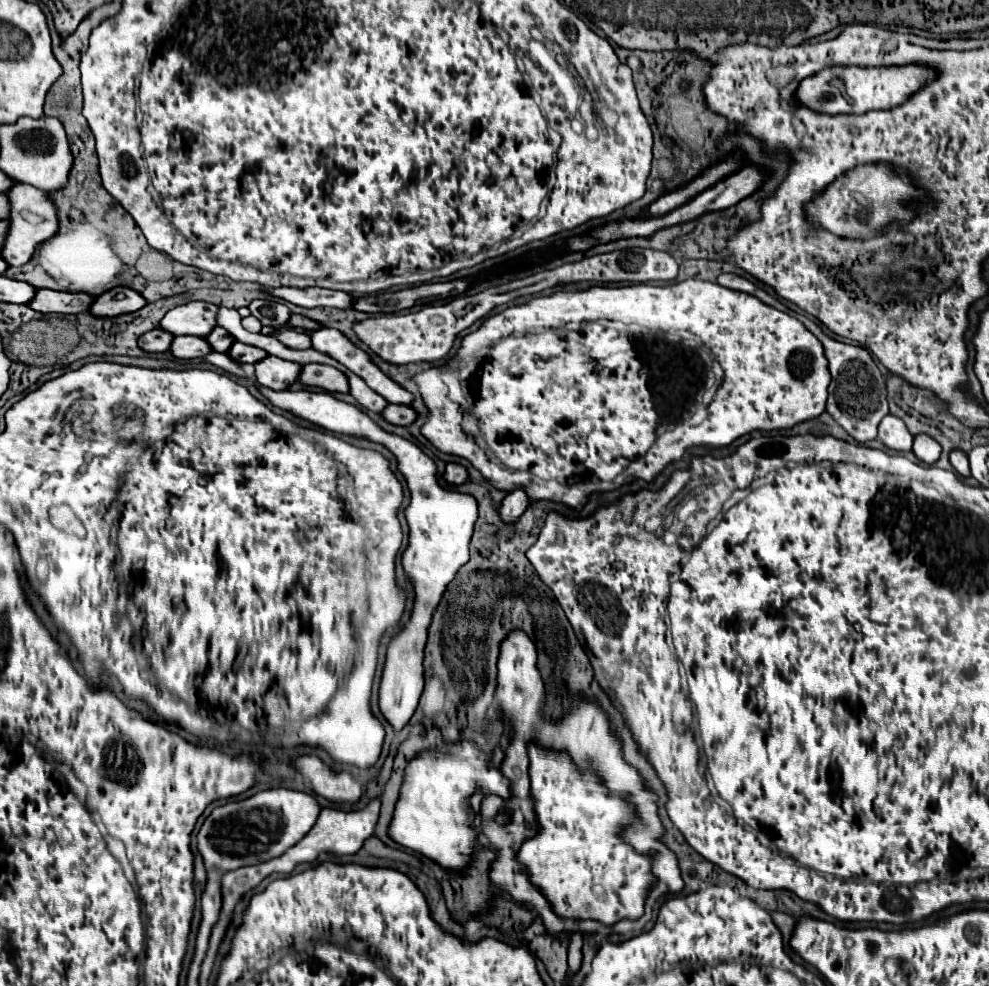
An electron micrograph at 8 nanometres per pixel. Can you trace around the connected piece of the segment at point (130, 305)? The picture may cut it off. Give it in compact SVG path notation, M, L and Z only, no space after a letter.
M114 287L94 299L94 303L90 307L90 315L116 317L116 315L124 315L124 313L134 313L144 305L146 305L146 299L140 293L136 293L134 289Z

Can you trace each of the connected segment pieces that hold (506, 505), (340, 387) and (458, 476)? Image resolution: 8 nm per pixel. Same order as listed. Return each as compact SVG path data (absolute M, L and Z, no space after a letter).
M516 489L504 497L502 505L498 507L498 515L500 519L504 519L504 523L516 523L516 519L520 519L520 515L526 511L528 505L530 501L526 493L522 489Z
M316 363L304 365L298 375L298 381L306 387L320 387L328 393L348 393L350 389L346 375L342 375L334 367L316 365Z
M448 463L446 465L446 471L444 471L444 481L448 481L450 485L460 485L468 479L468 473L462 465L458 463Z

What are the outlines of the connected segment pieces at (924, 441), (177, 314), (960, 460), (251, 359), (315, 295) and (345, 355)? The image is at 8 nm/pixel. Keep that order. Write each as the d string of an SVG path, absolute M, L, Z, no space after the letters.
M916 435L916 437L914 437L914 447L912 447L912 451L914 451L914 455L916 455L922 463L932 465L932 463L938 461L942 447L940 447L934 439L930 439L928 435Z
M204 301L186 303L174 307L164 315L160 321L160 329L168 331L170 335L196 335L204 337L216 327L216 311L218 307Z
M952 451L950 453L950 463L952 467L962 475L962 477L970 477L970 467L968 467L968 457L964 451Z
M236 341L228 349L228 357L236 363L256 363L256 361L264 359L266 353L262 349L256 349L256 347L250 347L250 345L244 345L244 343Z
M274 287L268 289L268 295L288 301L298 307L338 307L346 309L352 305L352 297L344 291L330 291L330 289L320 289L320 287L308 287L308 289L296 289L296 287Z
M316 329L310 339L312 339L312 347L316 351L336 359L338 363L342 363L344 367L354 371L360 379L366 381L366 385L372 391L382 395L388 403L398 403L398 405L410 405L412 403L412 395L406 389L402 389L400 385L396 385L392 379L388 379L370 361L370 357L362 349L352 345L340 331L336 331L336 329Z

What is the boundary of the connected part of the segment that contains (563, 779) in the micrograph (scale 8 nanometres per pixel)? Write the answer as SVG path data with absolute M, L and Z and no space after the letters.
M530 743L528 757L532 797L540 831L536 837L524 841L522 849L518 851L518 861L526 865L526 869L530 871L532 883L536 883L542 889L546 899L552 903L552 909L560 917L598 919L604 925L614 925L624 917L638 919L644 913L644 899L650 885L654 883L654 877L650 873L650 857L636 853L630 845L618 839L618 833L632 821L632 807L618 795L612 797L608 789L592 773L580 773L580 769L572 763L568 753L546 751Z

